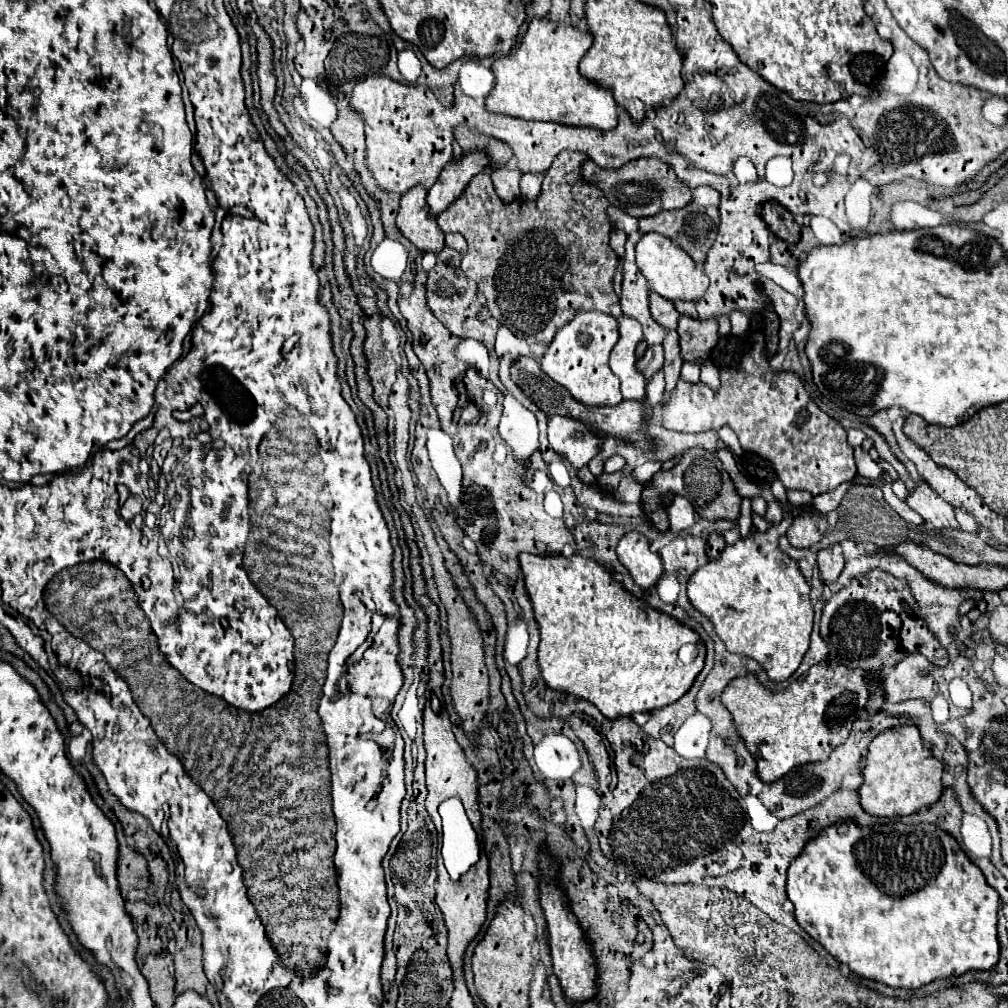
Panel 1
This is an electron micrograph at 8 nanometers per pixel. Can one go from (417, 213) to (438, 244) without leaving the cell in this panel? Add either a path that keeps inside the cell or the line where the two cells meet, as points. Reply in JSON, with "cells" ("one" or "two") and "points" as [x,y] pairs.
{"cells":"one","points":[[421,233]]}

